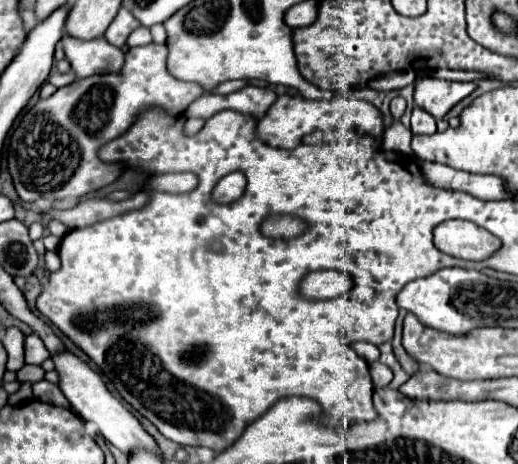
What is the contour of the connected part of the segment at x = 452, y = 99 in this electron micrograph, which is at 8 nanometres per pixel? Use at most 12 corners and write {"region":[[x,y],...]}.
{"region":[[426,76],[414,104],[438,120],[475,89],[474,82]]}

